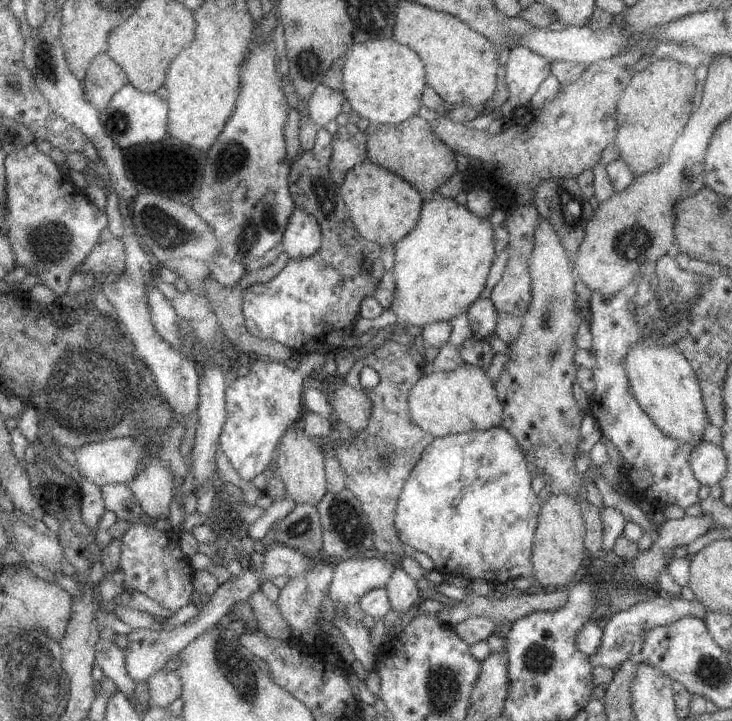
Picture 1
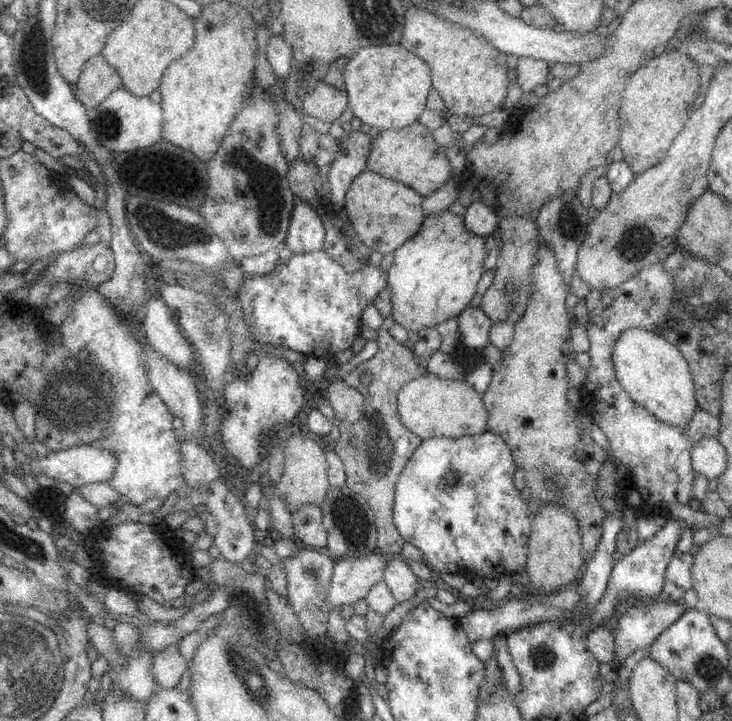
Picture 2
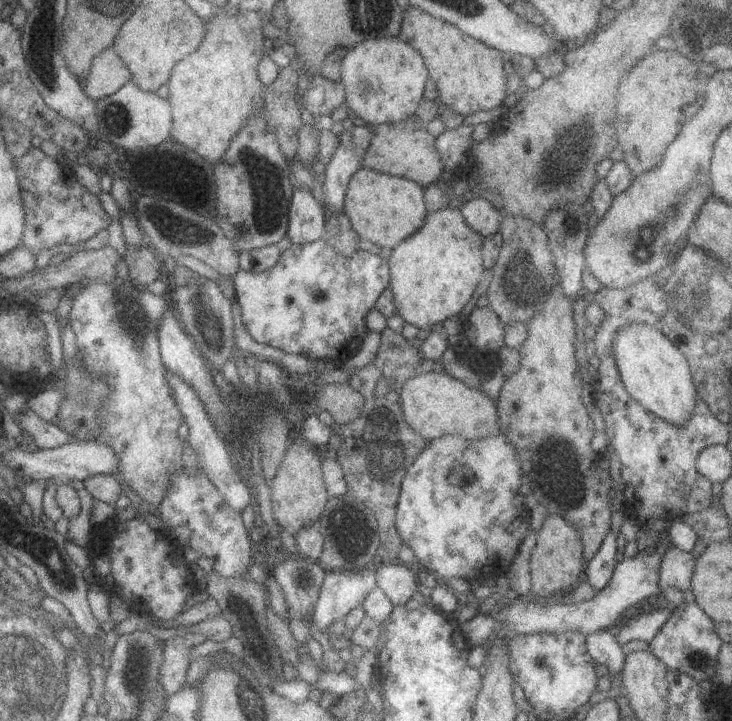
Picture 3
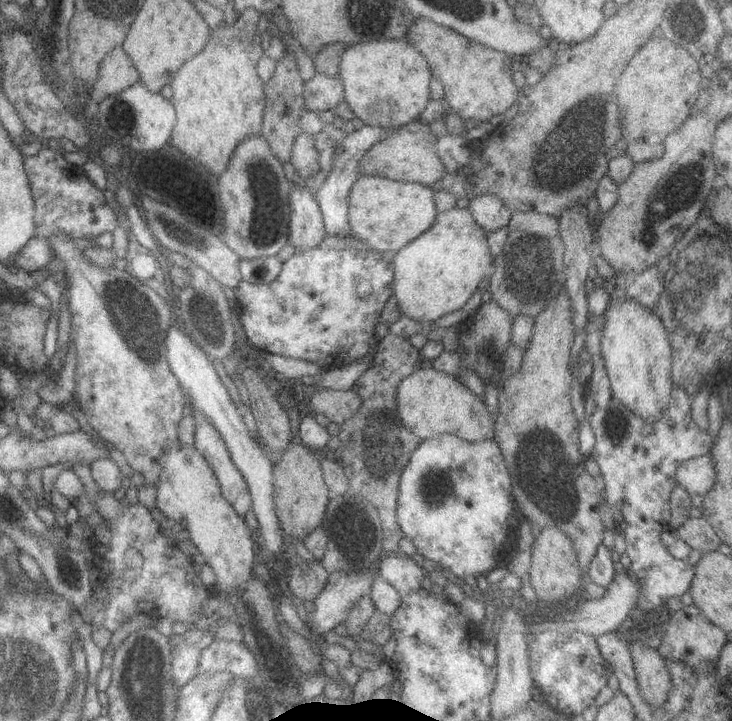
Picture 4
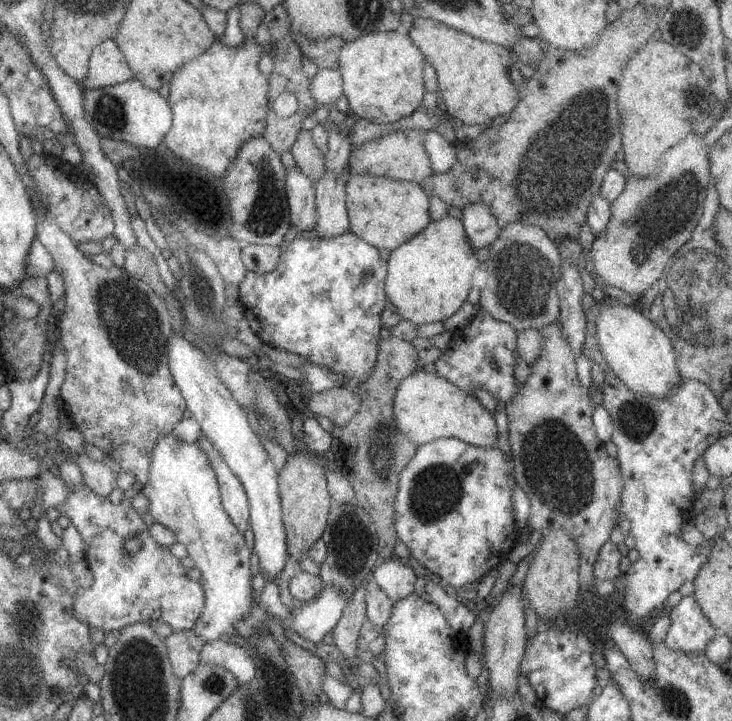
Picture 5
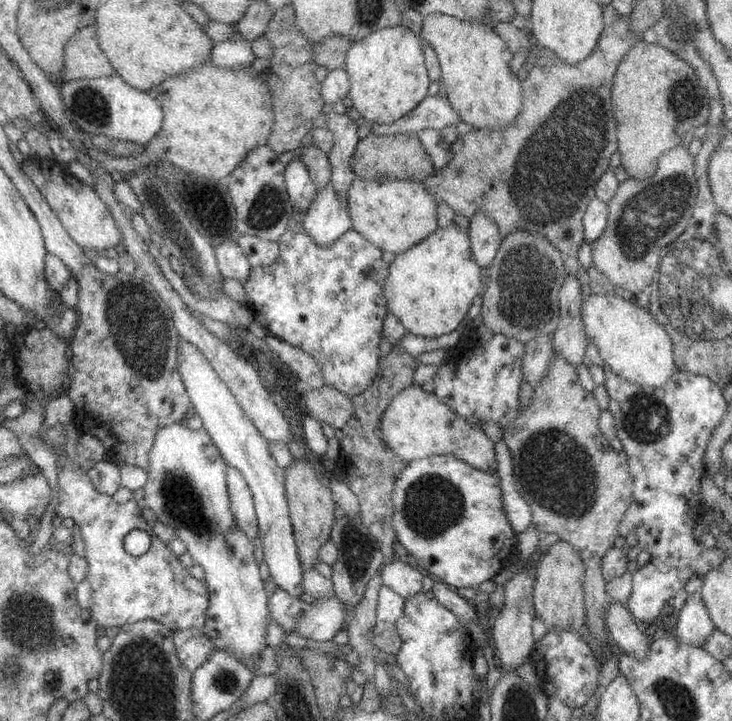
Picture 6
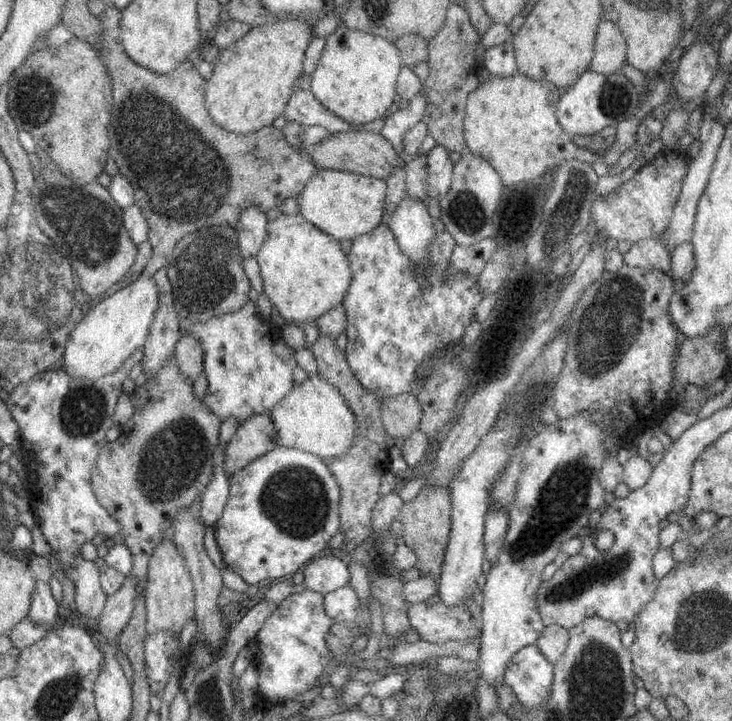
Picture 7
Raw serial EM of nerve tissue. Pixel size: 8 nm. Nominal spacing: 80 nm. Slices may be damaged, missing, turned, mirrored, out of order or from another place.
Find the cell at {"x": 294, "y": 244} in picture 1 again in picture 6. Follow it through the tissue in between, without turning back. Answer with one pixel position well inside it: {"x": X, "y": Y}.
{"x": 300, "y": 189}

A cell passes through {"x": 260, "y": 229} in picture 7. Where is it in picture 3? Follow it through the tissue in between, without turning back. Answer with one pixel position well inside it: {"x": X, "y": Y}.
{"x": 480, "y": 216}

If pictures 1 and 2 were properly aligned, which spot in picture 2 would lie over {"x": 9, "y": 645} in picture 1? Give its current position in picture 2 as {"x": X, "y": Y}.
{"x": 3, "y": 633}

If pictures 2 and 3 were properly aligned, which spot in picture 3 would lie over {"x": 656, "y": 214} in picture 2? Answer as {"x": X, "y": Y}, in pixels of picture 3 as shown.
{"x": 658, "y": 215}

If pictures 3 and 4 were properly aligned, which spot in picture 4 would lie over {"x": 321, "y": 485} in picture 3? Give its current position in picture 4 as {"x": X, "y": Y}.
{"x": 320, "y": 481}

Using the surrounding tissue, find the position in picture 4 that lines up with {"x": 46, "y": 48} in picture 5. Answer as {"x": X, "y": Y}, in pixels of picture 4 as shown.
{"x": 57, "y": 52}

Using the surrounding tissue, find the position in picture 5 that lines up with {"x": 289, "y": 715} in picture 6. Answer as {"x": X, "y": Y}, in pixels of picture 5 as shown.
{"x": 275, "y": 715}

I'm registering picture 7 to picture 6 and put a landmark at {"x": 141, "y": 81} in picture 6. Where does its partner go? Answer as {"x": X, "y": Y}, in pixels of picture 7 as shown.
{"x": 567, "y": 80}

